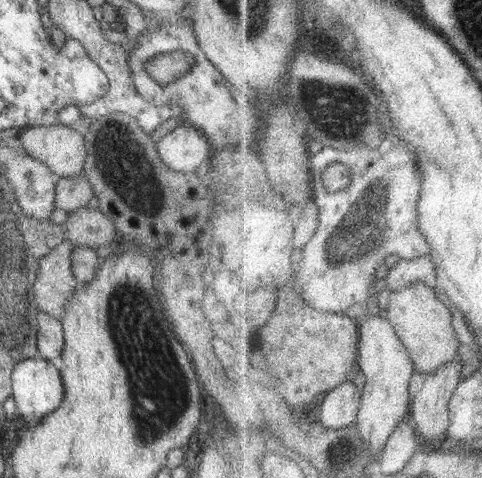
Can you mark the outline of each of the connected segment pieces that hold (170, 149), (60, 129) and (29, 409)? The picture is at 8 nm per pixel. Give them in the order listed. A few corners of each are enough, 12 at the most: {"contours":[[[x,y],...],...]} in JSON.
{"contours":[[[187,123],[155,147],[168,168],[189,175],[217,158],[207,136]],[[72,126],[21,128],[23,150],[60,177],[85,168],[87,142]],[[44,357],[19,360],[12,395],[30,425],[64,398],[59,369]]]}

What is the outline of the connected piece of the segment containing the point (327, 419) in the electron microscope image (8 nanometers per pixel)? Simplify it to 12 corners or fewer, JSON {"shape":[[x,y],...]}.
{"shape":[[346,381],[327,394],[316,416],[327,429],[356,425],[364,391]]}

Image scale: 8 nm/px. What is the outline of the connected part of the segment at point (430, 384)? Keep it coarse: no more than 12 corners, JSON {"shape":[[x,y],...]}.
{"shape":[[464,364],[426,374],[411,420],[427,450],[451,428]]}

